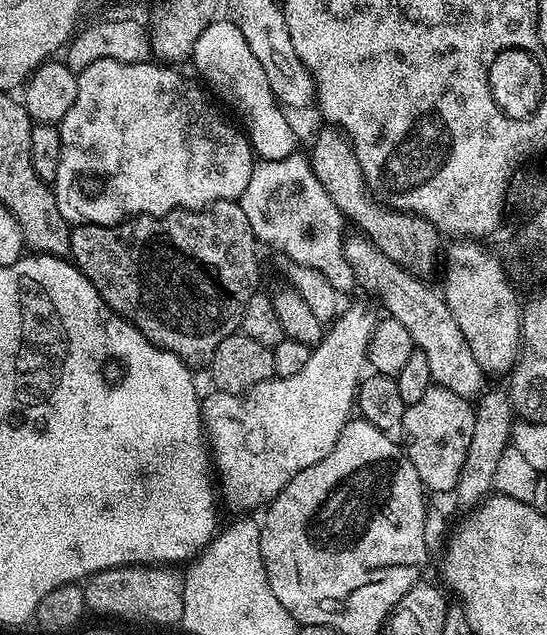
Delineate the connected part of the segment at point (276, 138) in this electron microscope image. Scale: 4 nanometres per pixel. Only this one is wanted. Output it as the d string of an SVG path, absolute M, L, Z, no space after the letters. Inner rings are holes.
M221 18L209 23L207 29L199 33L191 64L205 78L204 86L210 92L214 96L217 94L227 106L237 110L242 123L240 126L253 147L254 156L265 163L285 159L294 154L296 147L293 146L297 143L293 136L293 127L285 116L288 115L286 108L271 93L271 85L267 85L263 65L259 65L255 53L251 53L251 48L247 46L247 41L243 41L243 33L239 33L239 29L228 18Z

